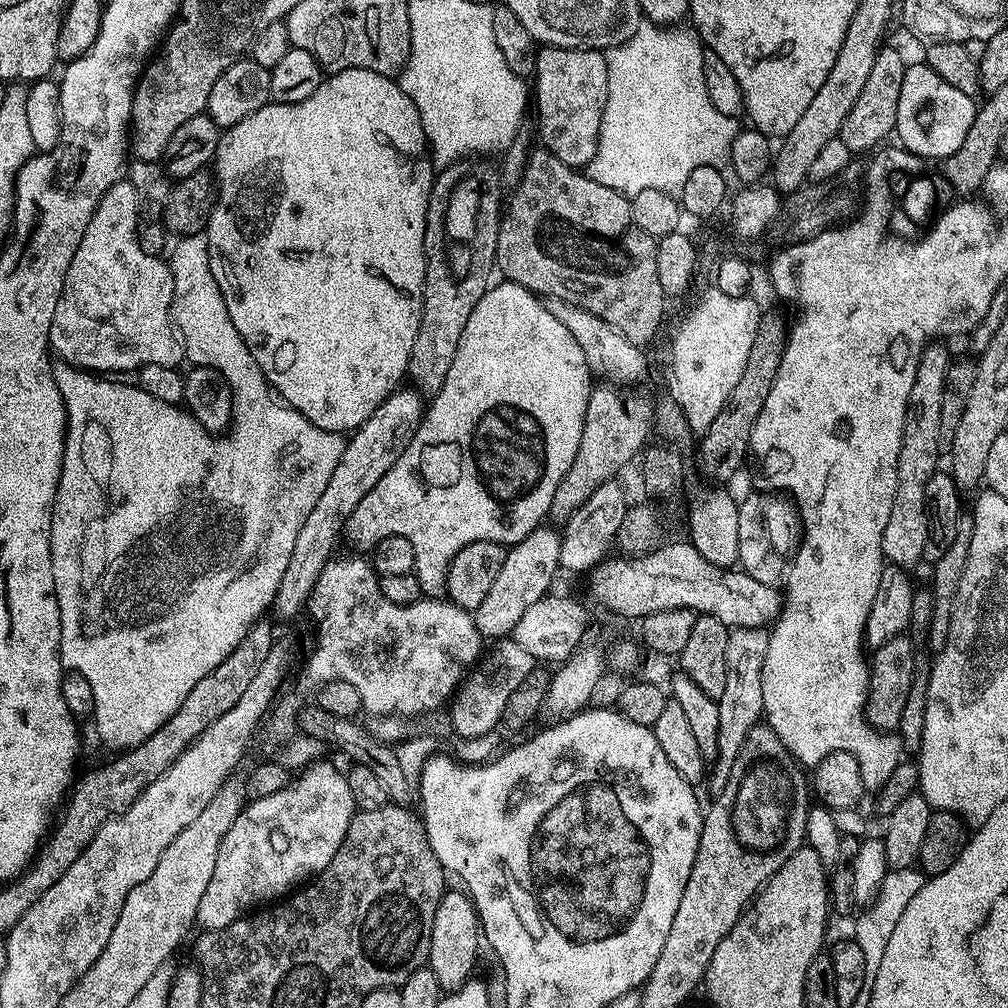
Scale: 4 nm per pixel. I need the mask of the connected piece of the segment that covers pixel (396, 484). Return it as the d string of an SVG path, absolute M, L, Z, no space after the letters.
M499 283L493 288L491 285L478 302L478 306L474 306L470 322L466 322L466 330L462 330L454 362L450 362L450 370L446 370L446 382L442 382L442 390L438 390L438 394L431 397L414 438L410 438L410 446L406 446L406 450L402 450L402 458L398 458L398 462L394 462L394 466L390 466L390 470L386 470L386 474L378 478L378 486L374 486L374 490L370 490L370 494L366 494L366 498L362 498L358 506L354 506L346 525L346 540L348 536L349 542L356 550L370 550L387 536L403 534L406 538L410 538L414 546L415 573L419 588L428 598L440 598L445 595L448 567L454 554L458 554L462 546L479 540L511 546L545 523L550 502L554 498L554 490L558 490L558 482L562 482L566 470L570 470L570 462L574 462L574 454L578 454L578 442L582 442L582 422L586 418L586 402L594 387L594 373L588 369L586 354L582 354L582 346L578 346L574 334L570 334L570 330L566 330L566 326L562 326L562 322L558 322L554 314L550 314L547 303L535 292L522 287L521 284Z

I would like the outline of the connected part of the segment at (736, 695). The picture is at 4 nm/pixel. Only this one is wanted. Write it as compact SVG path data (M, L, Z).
M733 627L729 631L726 642L726 690L722 690L718 701L718 746L715 761L706 780L706 788L709 788L712 794L720 793L726 786L746 734L753 725L761 723L764 716L762 670L768 638L769 633L763 628Z

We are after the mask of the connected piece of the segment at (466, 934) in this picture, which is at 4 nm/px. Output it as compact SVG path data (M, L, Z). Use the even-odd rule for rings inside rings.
M445 891L438 902L438 910L434 910L434 926L430 934L430 954L427 967L432 968L434 977L441 989L461 988L467 980L473 979L476 968L476 955L482 948L482 929L476 904L467 891Z

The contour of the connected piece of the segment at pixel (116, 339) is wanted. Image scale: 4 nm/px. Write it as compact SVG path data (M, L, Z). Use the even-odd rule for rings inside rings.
M121 182L106 190L90 218L90 226L86 226L86 234L82 234L82 242L78 242L64 289L54 306L48 335L51 351L75 368L96 374L116 374L112 372L135 373L147 364L176 368L185 363L185 349L172 319L172 270L167 259L142 250L138 238L139 225L140 203L136 188L131 182Z

